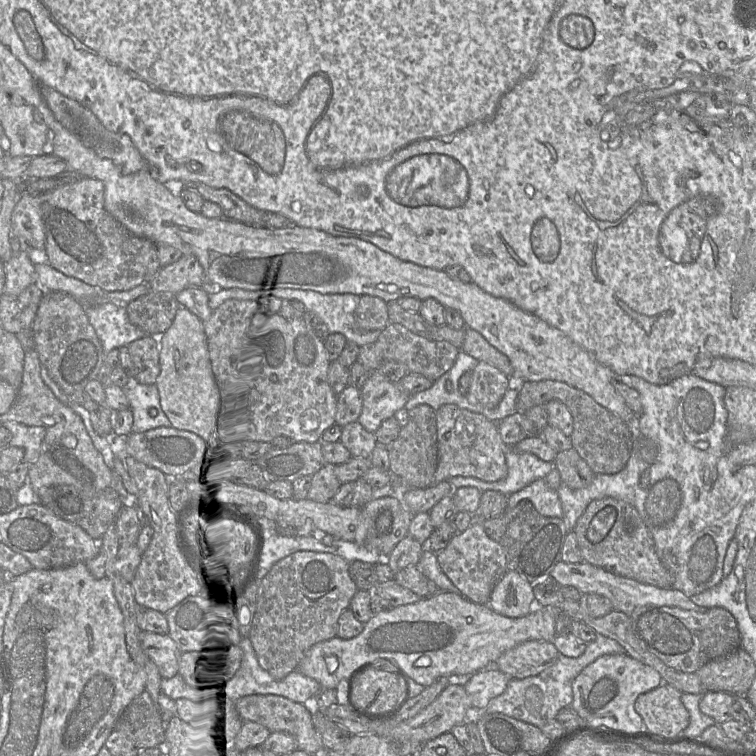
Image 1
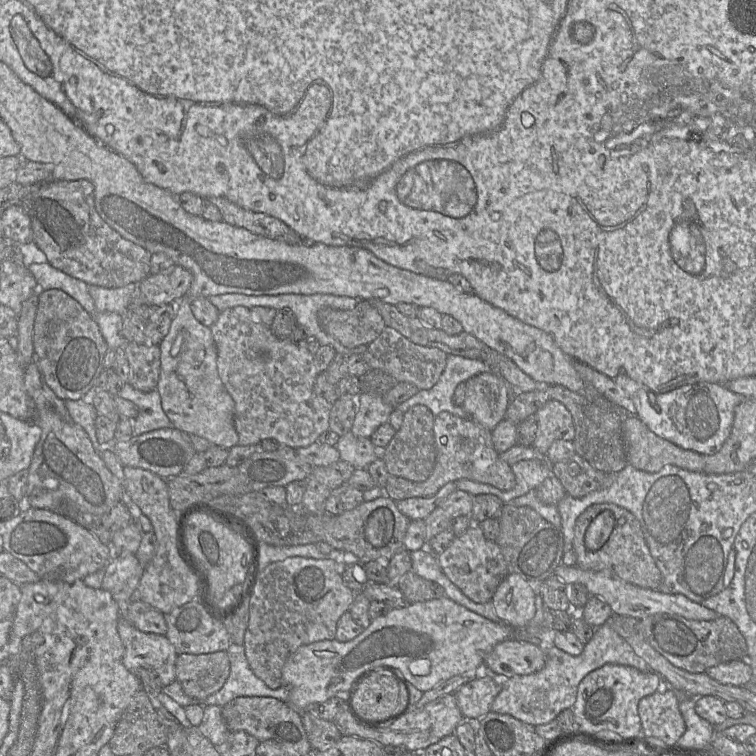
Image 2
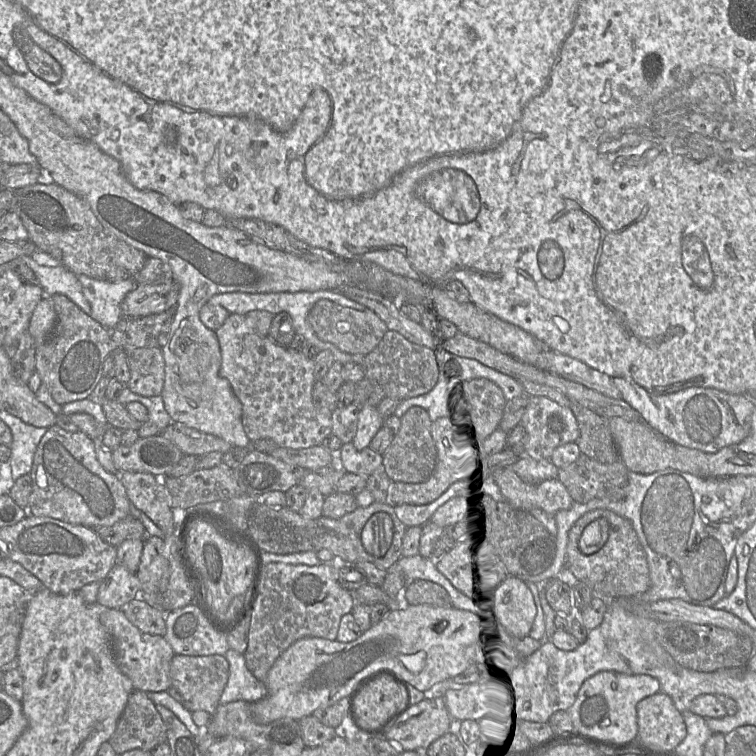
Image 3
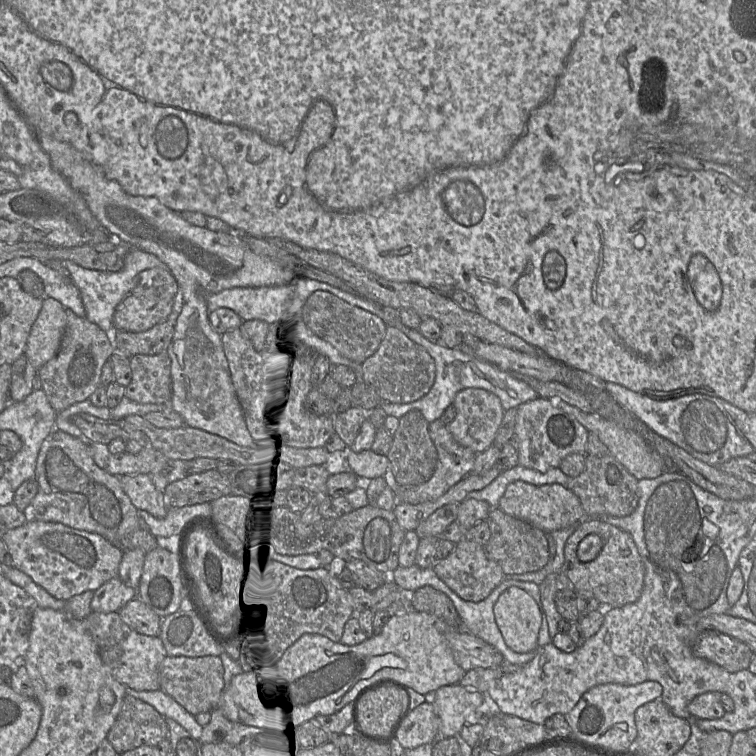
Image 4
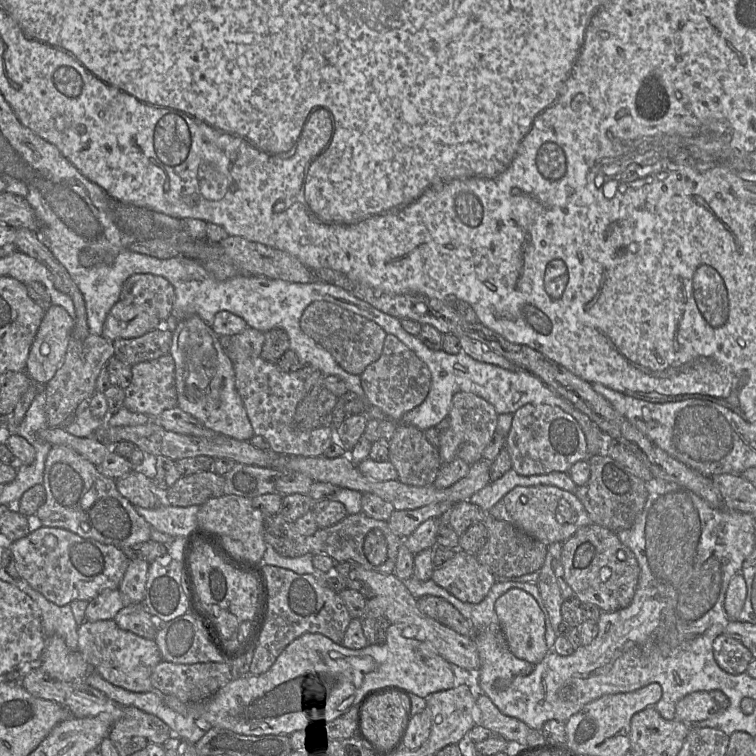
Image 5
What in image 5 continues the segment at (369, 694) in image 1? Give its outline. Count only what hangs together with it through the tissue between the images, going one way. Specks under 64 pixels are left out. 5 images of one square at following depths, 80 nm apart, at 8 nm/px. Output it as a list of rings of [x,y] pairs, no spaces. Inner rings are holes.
[[[399,692],[374,696],[362,708],[362,732],[380,749],[391,750],[402,742],[411,715],[409,696]]]

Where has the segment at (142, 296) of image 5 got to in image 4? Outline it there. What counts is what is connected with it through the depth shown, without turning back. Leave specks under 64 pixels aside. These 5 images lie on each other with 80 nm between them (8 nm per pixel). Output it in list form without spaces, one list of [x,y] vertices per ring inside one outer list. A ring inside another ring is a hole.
[[[167,267],[152,268],[140,272],[133,278],[131,292],[135,296],[153,295],[173,298],[178,292],[177,282]]]

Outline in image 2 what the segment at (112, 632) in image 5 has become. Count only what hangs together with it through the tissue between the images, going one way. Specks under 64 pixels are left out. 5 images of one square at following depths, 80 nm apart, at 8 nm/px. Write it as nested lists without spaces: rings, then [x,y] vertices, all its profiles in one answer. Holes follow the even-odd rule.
[[[121,617],[117,630],[124,647],[122,661],[129,671],[150,670],[161,687],[176,680],[177,653],[165,635],[142,632],[128,619]]]

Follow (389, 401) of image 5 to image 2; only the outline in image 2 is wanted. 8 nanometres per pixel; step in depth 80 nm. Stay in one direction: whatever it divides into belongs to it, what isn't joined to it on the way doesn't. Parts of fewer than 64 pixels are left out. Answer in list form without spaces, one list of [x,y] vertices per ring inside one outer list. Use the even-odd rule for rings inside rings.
[[[385,327],[381,334],[370,344],[362,354],[370,370],[381,370],[394,380],[413,384],[418,390],[432,388],[442,375],[448,354],[435,347],[417,345],[401,335],[393,328]]]

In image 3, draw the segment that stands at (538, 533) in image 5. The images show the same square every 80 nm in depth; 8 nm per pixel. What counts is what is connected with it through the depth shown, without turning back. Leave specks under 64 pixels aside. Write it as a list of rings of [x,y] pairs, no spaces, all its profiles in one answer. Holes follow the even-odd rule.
[[[505,469],[491,481],[497,483],[505,501],[515,509],[541,509],[555,515],[560,510],[570,509],[574,503],[566,487],[558,479],[528,484],[513,470]]]

